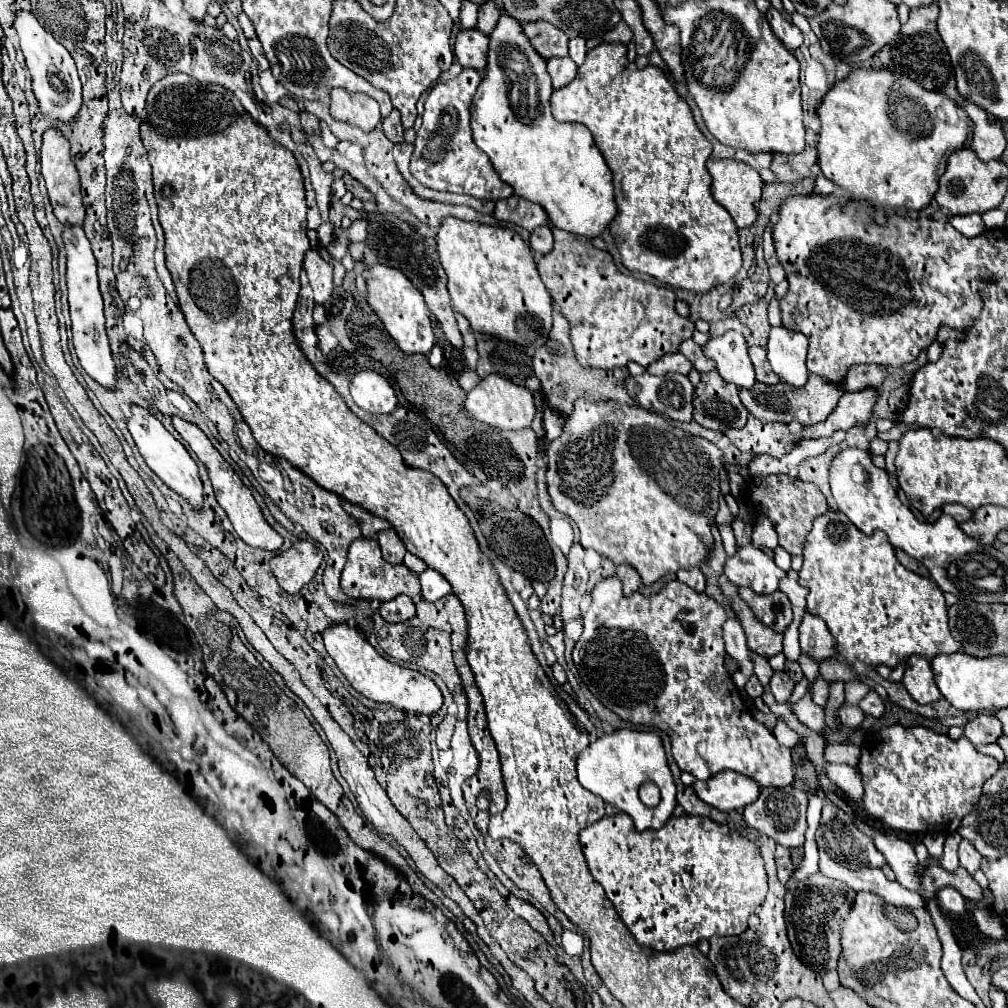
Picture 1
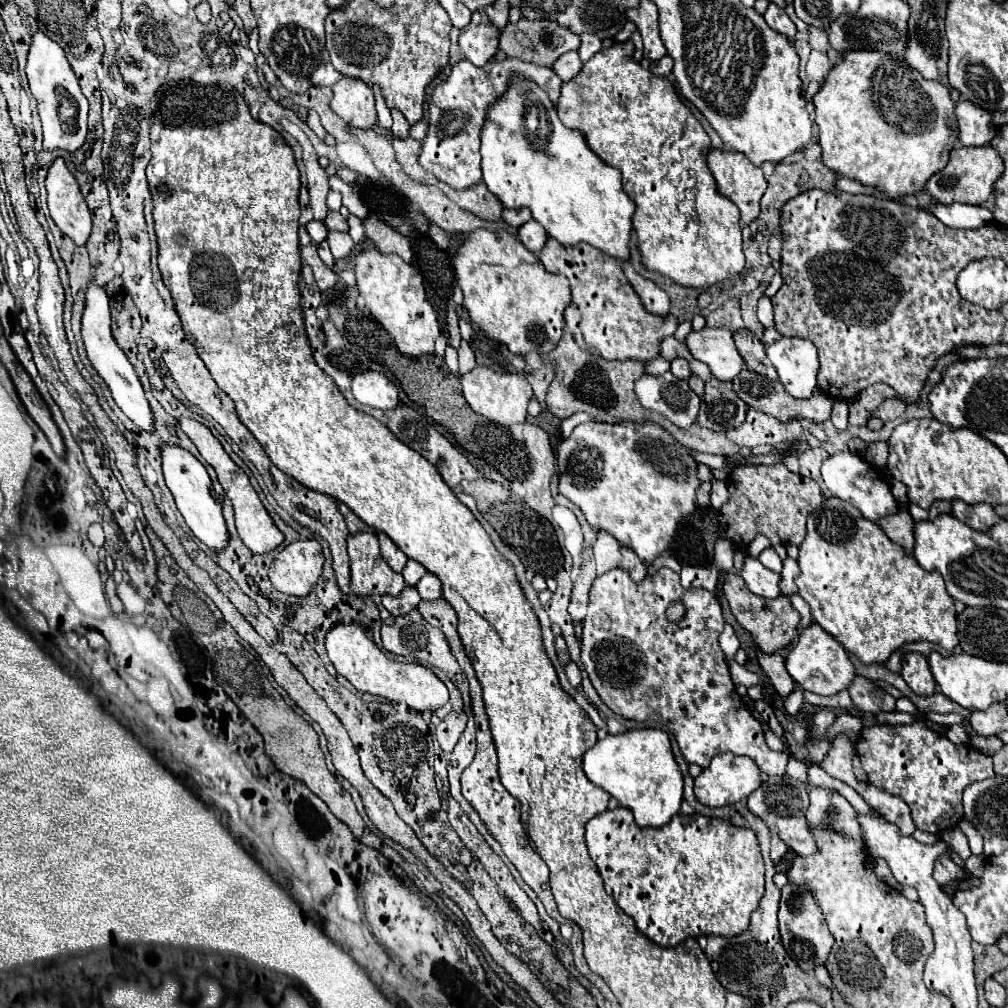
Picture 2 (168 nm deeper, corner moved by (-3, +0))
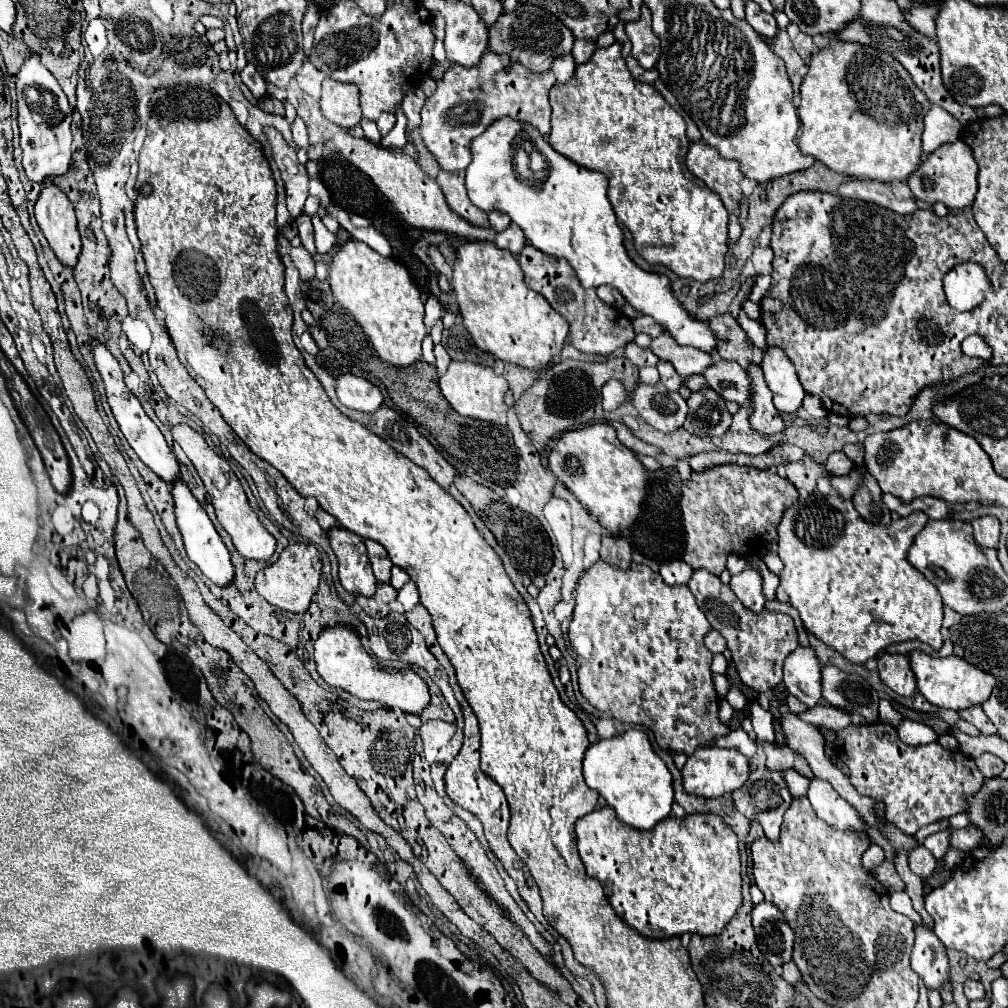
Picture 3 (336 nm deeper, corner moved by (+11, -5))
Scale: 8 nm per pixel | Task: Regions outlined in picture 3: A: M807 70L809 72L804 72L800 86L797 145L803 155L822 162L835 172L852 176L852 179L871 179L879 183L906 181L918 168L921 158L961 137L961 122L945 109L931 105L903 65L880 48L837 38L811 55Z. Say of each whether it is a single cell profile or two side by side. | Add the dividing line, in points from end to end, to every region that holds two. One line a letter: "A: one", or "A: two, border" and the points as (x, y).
A: two, border (931, 105), (921, 120), (921, 151), (924, 155)

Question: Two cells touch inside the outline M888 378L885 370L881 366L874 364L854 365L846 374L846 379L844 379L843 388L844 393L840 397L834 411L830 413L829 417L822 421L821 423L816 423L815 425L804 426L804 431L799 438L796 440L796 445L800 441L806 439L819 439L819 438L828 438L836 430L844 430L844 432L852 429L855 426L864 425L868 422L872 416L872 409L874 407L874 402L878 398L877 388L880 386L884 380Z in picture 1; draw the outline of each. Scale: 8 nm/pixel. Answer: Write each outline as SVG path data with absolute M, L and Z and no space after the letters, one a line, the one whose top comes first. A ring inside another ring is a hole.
M857 364L848 370L841 388L851 392L863 391L864 388L875 390L886 378L886 372L881 366Z
M864 388L863 391L845 391L842 393L834 411L821 423L804 426L804 431L796 440L796 445L806 439L828 438L836 430L844 432L855 426L864 425L872 416L874 402L878 398L877 390Z

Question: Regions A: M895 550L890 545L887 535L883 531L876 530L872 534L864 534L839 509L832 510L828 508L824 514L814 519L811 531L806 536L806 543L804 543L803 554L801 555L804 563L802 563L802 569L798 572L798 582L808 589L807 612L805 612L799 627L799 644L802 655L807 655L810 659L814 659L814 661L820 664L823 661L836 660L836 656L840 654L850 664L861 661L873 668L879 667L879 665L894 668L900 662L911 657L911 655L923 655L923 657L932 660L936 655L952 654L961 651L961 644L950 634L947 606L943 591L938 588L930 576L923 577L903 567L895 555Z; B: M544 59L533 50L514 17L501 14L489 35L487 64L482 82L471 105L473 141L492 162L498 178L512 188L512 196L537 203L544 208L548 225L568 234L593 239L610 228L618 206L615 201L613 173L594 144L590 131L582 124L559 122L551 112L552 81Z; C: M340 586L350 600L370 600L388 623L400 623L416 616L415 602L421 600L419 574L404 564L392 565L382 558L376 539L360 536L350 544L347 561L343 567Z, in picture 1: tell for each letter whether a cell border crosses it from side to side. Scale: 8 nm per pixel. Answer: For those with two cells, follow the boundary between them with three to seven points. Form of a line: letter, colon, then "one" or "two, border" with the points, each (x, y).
A: two, border (807, 612), (816, 614), (825, 623), (829, 633), (836, 641), (839, 653)
B: one
C: two, border (415, 601), (407, 594), (400, 594), (390, 600), (380, 601), (377, 604)

